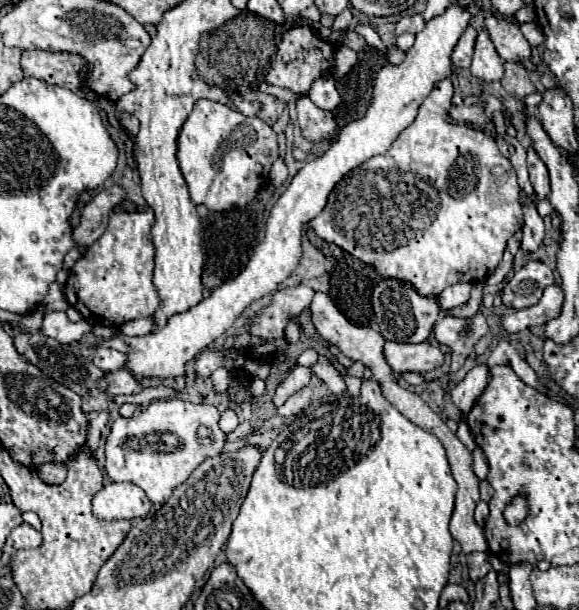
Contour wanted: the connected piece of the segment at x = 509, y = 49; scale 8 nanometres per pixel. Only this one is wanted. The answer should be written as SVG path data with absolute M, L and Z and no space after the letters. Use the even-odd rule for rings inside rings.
M497 16L485 18L485 30L495 44L497 54L505 62L525 62L531 56L531 46L519 30L519 24Z

